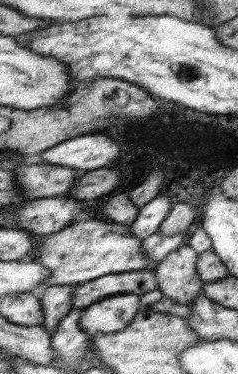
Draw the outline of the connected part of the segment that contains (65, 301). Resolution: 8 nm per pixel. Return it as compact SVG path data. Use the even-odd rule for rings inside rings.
M75 284L49 285L38 295L43 306L42 328L53 334L59 321L73 309L72 297Z

